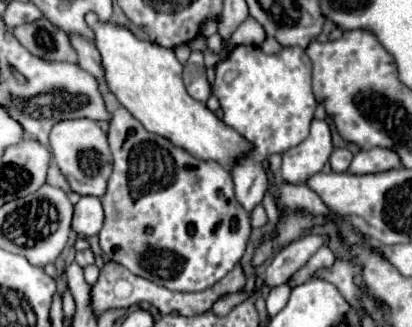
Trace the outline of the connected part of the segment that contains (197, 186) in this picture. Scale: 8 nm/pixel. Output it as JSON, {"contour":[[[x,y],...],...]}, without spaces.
{"contour":[[[70,35],[70,39],[78,53],[80,67],[98,81],[106,109],[112,113],[108,143],[114,155],[114,171],[108,181],[108,191],[102,197],[106,219],[100,231],[100,247],[104,255],[110,261],[124,265],[130,273],[146,277],[172,291],[204,291],[212,287],[242,259],[250,237],[250,217],[244,215],[244,209],[234,199],[230,171],[214,161],[198,161],[184,149],[172,145],[168,139],[148,133],[110,91],[104,77],[102,59],[94,43],[76,35]]]}

